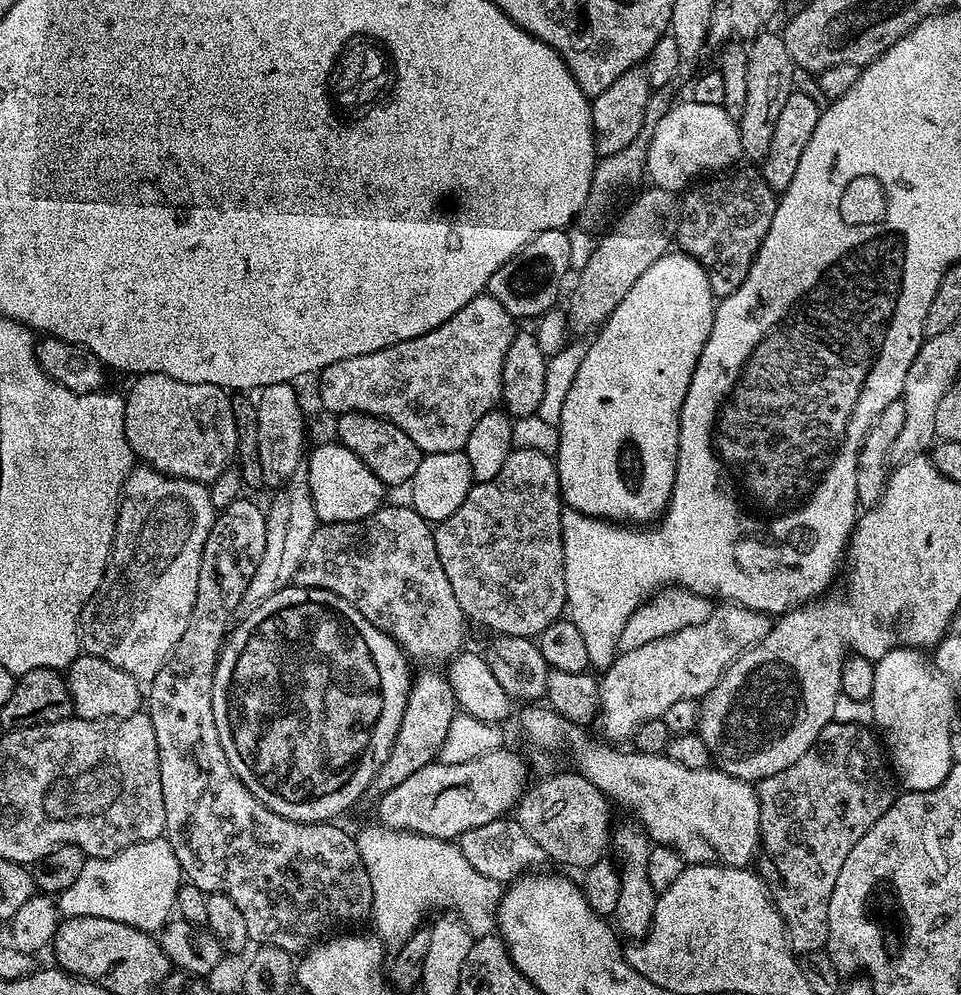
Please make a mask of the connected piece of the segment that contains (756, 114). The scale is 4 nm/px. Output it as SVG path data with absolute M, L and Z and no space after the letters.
M765 30L752 37L747 45L748 65L746 66L746 106L744 113L738 118L741 134L741 150L745 157L763 162L766 154L770 150L770 138L774 136L774 125L778 122L778 114L782 111L782 105L786 103L786 98L794 91L792 79L798 75L798 69L792 63L790 50L786 50L786 42L779 31Z

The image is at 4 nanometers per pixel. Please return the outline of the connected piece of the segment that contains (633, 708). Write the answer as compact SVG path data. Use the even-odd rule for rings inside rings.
M721 603L713 607L710 618L701 624L691 624L666 638L658 638L654 642L646 642L646 646L638 646L638 650L620 652L616 661L599 677L600 711L598 725L604 731L603 739L608 742L620 742L635 737L636 729L647 720L658 720L669 706L679 700L699 701L724 677L725 670L748 648L768 637L773 626L767 612L756 612L753 608L743 608L740 604Z

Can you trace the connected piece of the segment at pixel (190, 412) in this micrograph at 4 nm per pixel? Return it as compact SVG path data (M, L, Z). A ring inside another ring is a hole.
M153 372L137 375L133 380L136 381L132 389L124 396L126 438L132 447L133 457L141 465L153 468L164 476L211 485L229 468L236 456L236 427L229 393L213 384L178 382L178 378Z

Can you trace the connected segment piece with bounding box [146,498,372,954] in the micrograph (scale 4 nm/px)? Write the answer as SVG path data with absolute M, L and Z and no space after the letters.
M247 498L235 500L230 502L230 506L219 509L218 515L213 519L212 529L202 550L202 562L198 570L198 594L194 598L190 622L186 626L182 638L178 638L178 646L174 646L170 659L165 662L162 670L158 670L158 674L147 685L146 715L154 726L154 734L158 742L162 802L166 806L164 836L170 842L170 846L178 858L180 871L186 877L187 883L200 888L207 894L220 892L224 896L229 896L234 902L234 906L238 906L238 910L242 910L242 918L246 918L246 934L253 945L281 948L293 954L303 954L317 942L323 941L329 934L335 933L339 929L336 928L339 924L352 924L355 920L367 921L372 910L372 887L370 886L370 874L366 874L366 866L362 862L362 854L358 850L356 836L353 833L348 833L344 828L335 828L337 825L332 822L302 824L298 820L287 820L277 812L271 812L262 801L254 798L254 794L250 794L250 790L236 777L226 758L226 750L222 750L222 742L218 738L218 726L214 722L214 710L212 709L212 676L216 672L216 664L220 660L220 654L224 651L230 629L234 624L232 615L237 615L240 603L244 601L246 586L250 586L250 582L254 578L254 570L258 570L258 562L262 562L262 550L266 550L267 525L268 518L265 509L259 508L254 501L247 500Z

